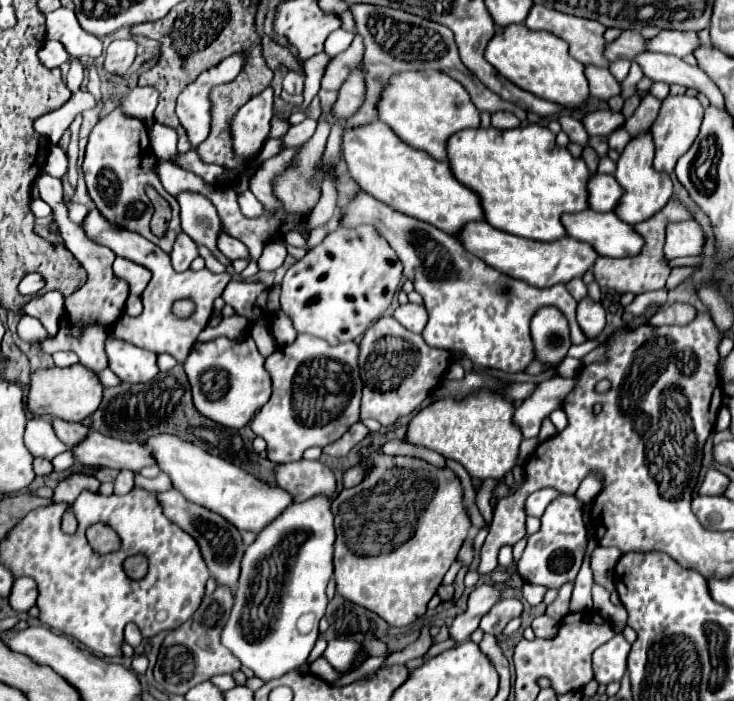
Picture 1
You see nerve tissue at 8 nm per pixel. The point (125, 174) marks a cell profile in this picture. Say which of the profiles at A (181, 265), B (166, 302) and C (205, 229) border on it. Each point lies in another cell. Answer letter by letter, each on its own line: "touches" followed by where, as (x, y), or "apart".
A: touches (174, 242)
B: touches (144, 237)
C: touches (179, 213)

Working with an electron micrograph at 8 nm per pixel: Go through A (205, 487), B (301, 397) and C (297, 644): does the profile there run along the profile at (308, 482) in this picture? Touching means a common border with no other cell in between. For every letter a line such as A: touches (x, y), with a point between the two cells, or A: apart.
A: touches (286, 491)
B: touches (289, 462)
C: touches (312, 497)

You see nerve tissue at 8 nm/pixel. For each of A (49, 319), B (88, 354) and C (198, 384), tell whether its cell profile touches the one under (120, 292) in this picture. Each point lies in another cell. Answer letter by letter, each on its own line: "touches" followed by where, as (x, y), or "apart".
A: touches (64, 308)
B: touches (103, 327)
C: apart

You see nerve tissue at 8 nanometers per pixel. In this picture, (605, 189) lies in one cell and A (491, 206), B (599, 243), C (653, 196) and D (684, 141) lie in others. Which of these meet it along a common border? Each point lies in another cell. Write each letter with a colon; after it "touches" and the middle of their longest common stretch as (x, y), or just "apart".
A: touches (587, 191)
B: touches (600, 211)
C: touches (621, 188)
D: apart

